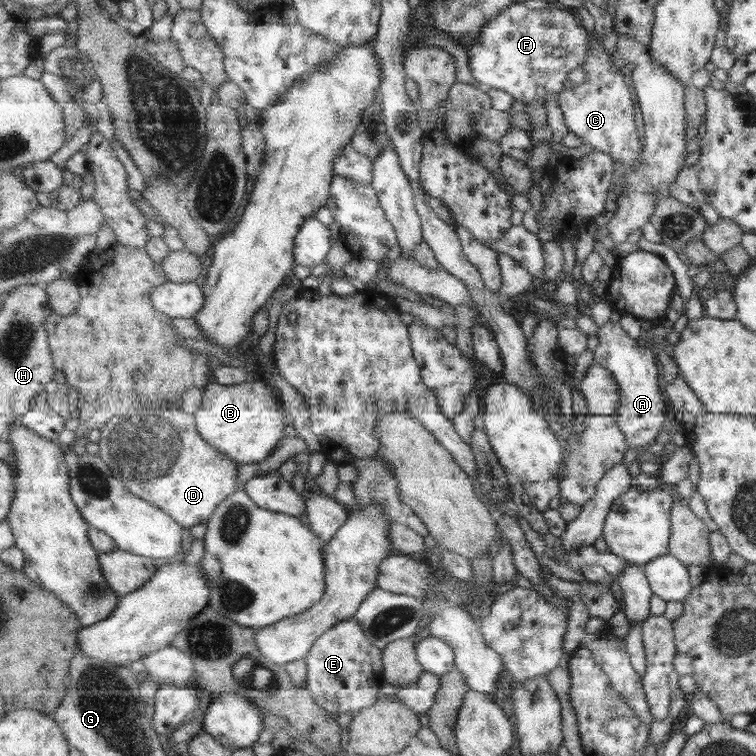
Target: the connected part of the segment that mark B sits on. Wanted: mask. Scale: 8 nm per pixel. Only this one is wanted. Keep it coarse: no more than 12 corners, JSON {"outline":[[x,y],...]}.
{"outline":[[251,380],[209,383],[198,431],[239,464],[261,464],[285,438],[277,394]]}

